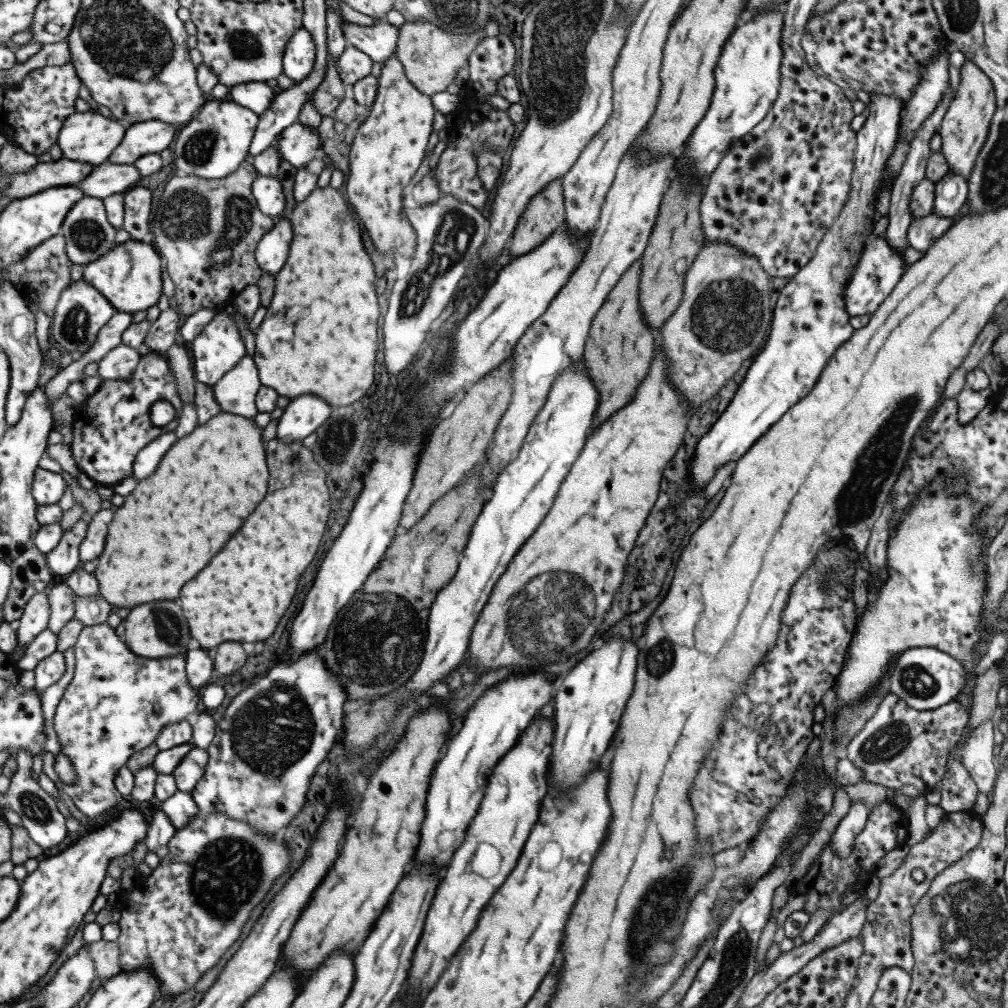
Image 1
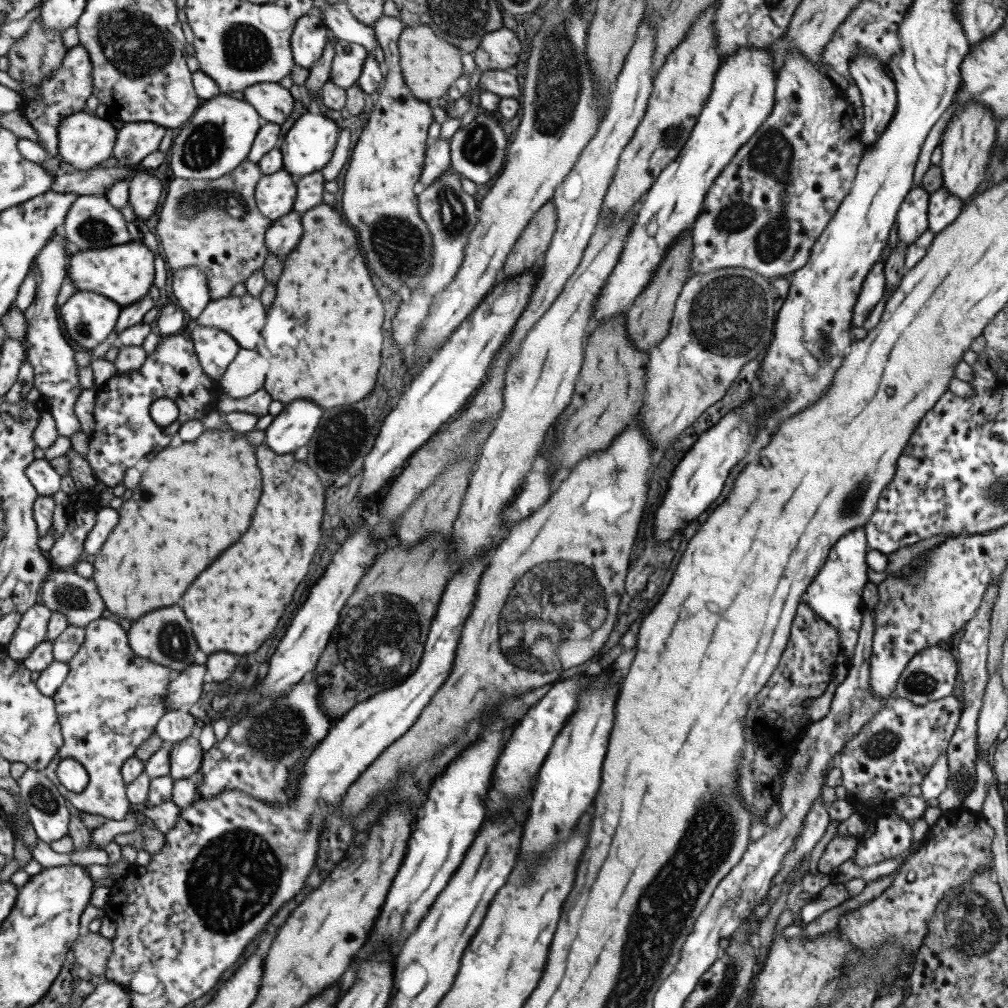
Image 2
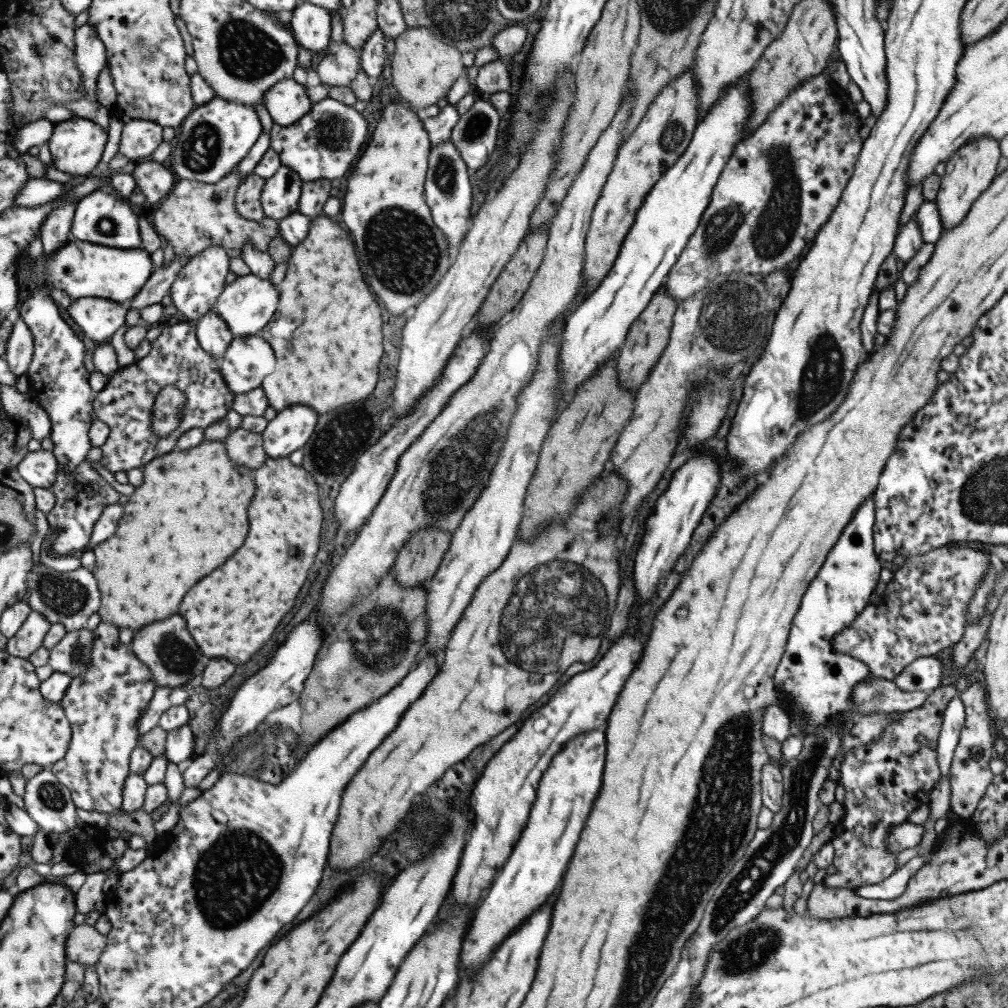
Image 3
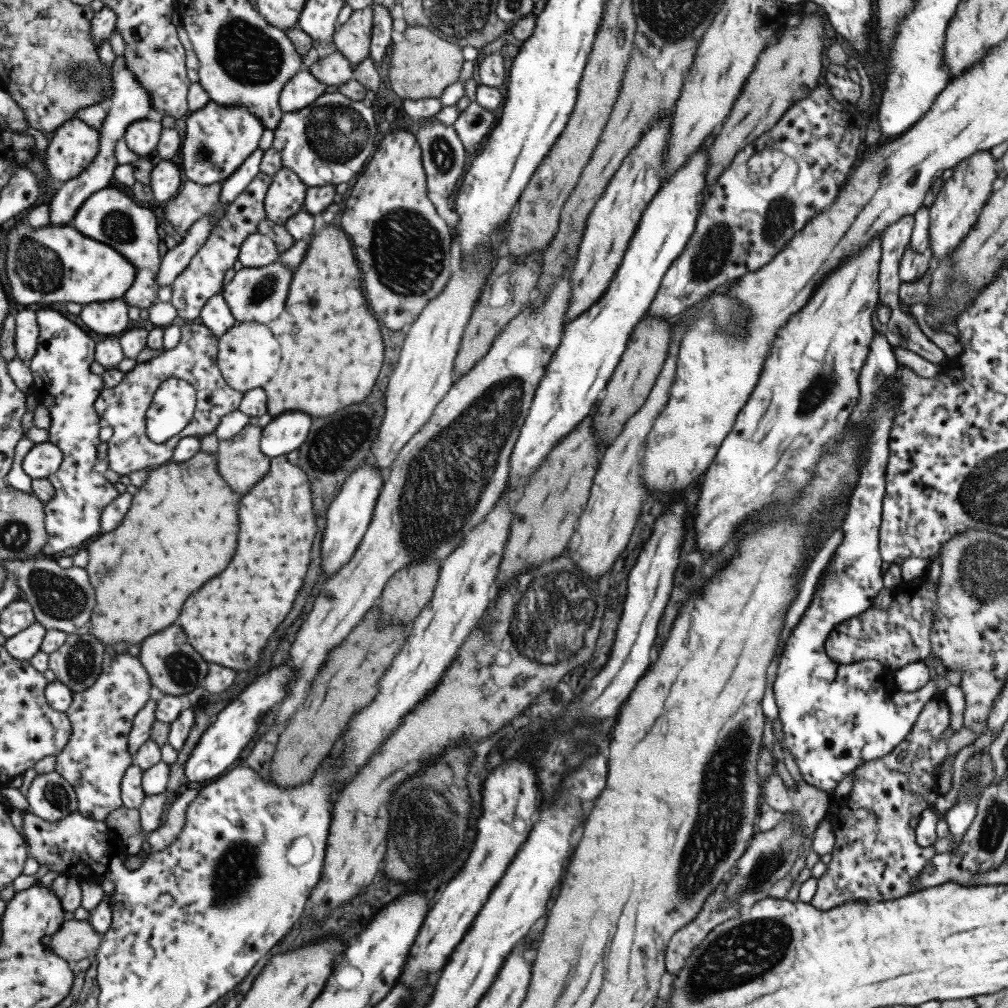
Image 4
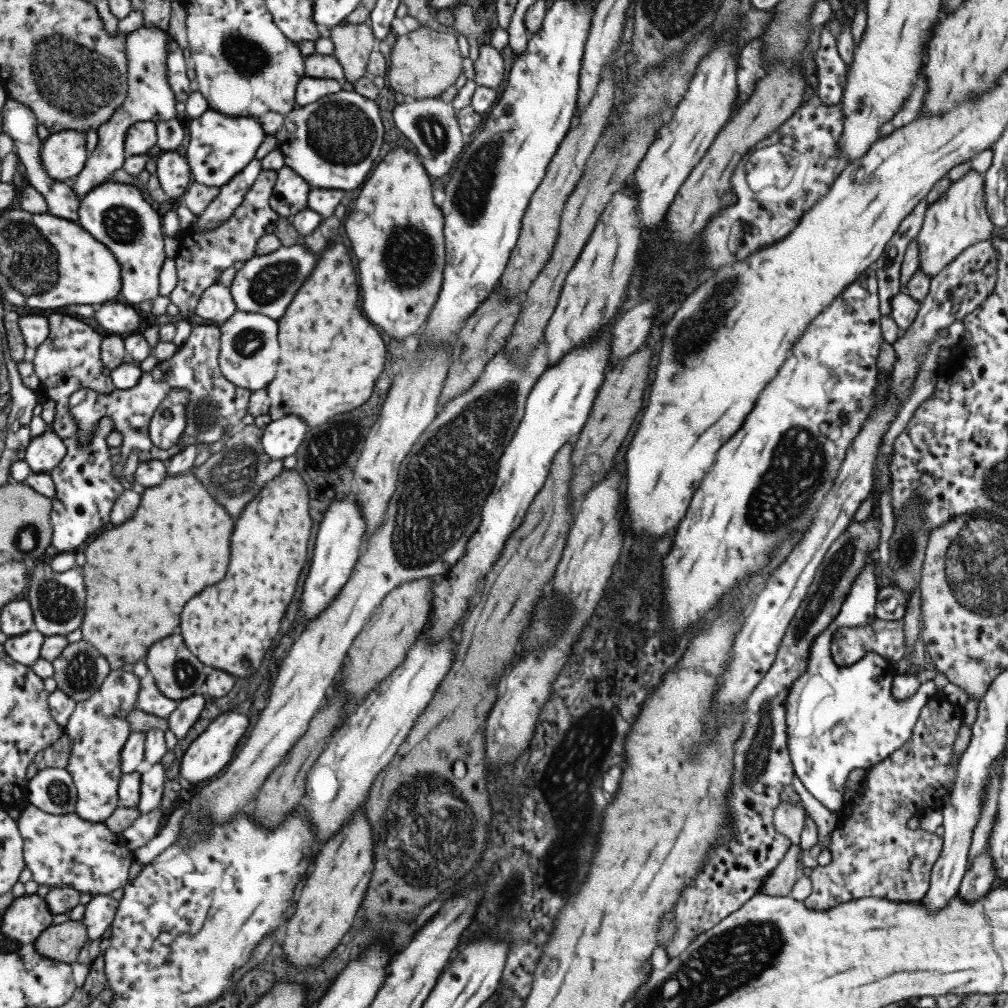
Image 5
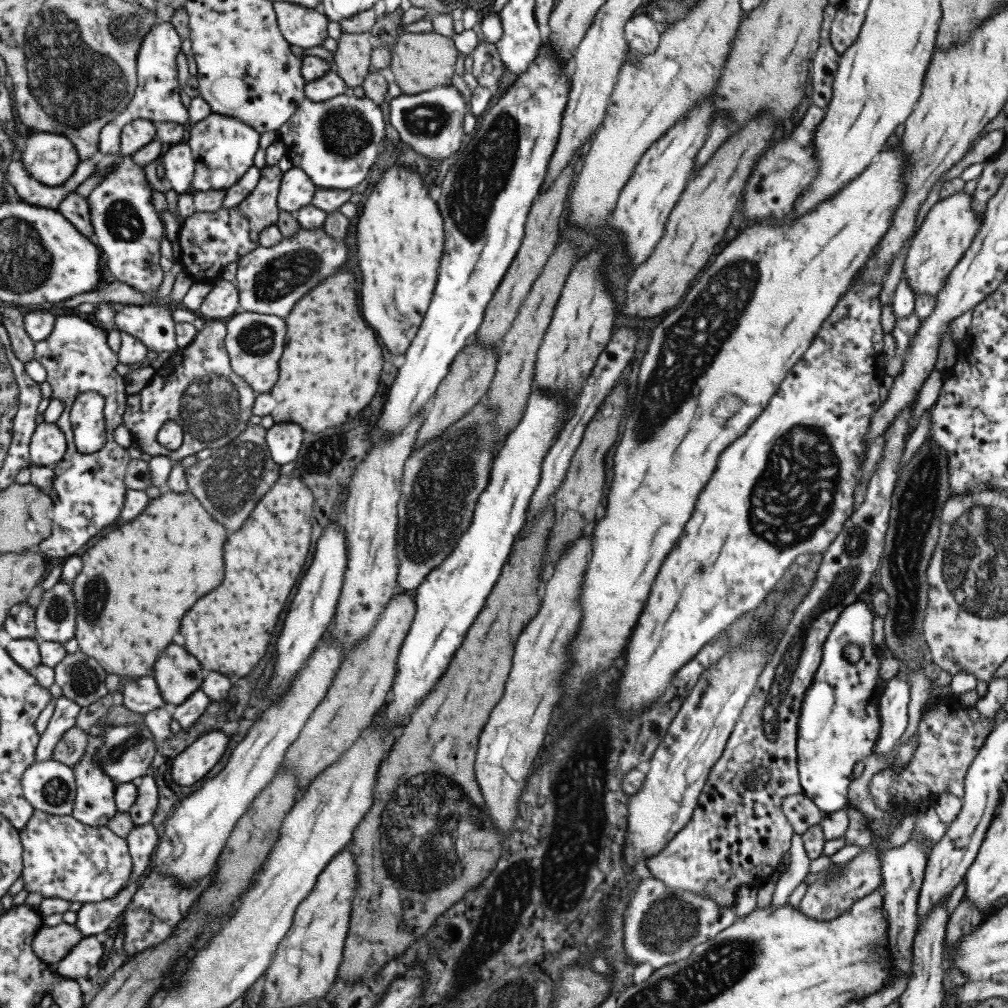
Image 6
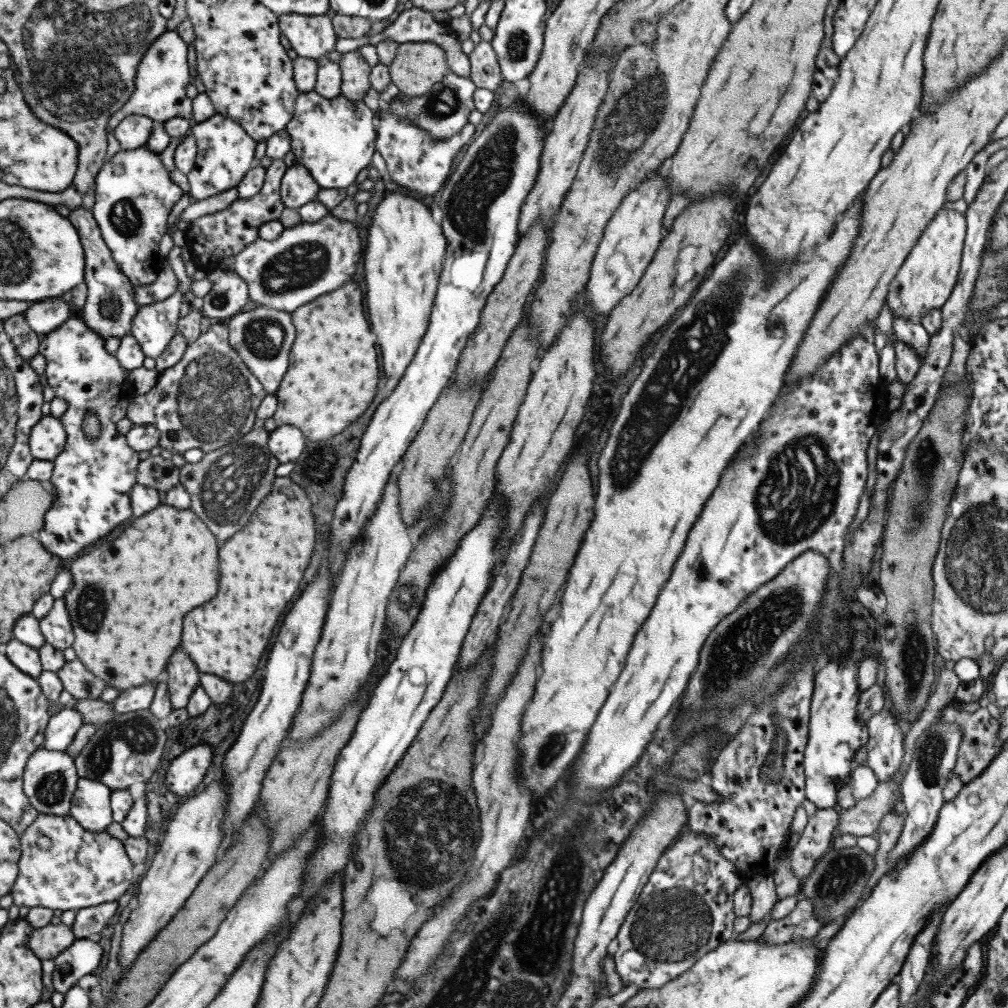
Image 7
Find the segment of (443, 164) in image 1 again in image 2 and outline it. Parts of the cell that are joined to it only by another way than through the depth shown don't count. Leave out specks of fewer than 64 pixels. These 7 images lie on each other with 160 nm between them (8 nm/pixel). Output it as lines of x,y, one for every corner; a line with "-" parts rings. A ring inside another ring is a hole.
502,27
500,30
484,34
473,51
475,67
481,73
489,70
512,70
520,53
520,44
515,33

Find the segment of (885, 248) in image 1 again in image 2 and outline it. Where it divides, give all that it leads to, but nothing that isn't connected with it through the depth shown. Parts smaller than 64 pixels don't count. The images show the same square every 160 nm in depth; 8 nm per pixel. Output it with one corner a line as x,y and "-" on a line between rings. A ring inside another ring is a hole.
879,259
873,263
873,266
870,266
870,271
865,275
852,310
850,322
853,328
860,328
867,314
879,302
879,298
881,298
885,289
883,269
884,262

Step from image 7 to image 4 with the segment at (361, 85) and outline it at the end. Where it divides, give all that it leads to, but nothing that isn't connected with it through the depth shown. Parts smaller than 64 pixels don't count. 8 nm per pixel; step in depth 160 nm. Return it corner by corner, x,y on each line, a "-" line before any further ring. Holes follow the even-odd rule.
372,4
357,10
348,10
333,29
333,44
354,69
367,58
369,32
373,32

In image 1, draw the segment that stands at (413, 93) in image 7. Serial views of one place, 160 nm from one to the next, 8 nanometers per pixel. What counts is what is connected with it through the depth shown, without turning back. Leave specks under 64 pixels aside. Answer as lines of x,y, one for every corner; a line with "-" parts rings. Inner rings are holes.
492,16
488,18
486,28
479,28
475,32
457,36
457,33
443,32
441,28
437,28
429,21
404,21
397,30
394,54
402,65
407,80
418,92
430,98
436,93
445,92
445,87
453,82
459,68
468,64
466,60
470,52
479,45
479,41
485,38
488,33
496,33
497,25
498,22

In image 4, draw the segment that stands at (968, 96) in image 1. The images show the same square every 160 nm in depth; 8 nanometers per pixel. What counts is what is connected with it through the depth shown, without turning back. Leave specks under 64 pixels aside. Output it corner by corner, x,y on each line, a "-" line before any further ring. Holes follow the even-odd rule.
977,151
969,155
963,162
953,168
951,177
940,181
936,197
928,207
928,237
929,250
937,260
941,261
949,256
951,251
962,242
967,231
974,226
982,206
986,203
996,178
994,158
989,151

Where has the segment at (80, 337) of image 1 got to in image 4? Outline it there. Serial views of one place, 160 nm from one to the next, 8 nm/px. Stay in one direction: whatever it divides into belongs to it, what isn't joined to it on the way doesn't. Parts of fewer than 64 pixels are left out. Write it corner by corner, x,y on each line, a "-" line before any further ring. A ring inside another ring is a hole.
124,299
82,305
77,320
88,330
105,336
119,336
131,328
129,307

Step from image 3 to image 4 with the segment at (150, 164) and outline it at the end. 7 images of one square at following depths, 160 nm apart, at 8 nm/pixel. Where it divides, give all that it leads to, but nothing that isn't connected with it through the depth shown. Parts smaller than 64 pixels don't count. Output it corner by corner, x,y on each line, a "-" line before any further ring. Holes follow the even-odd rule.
161,160
154,165
150,178
150,188
158,202
170,201
183,184
181,168
170,160

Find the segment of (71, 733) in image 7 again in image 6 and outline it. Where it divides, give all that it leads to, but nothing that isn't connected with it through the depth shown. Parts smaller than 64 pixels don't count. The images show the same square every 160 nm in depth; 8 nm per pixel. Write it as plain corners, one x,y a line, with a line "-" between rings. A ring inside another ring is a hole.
62,695
54,702
54,713
49,720
46,730
38,746
36,761
52,758
55,747
63,735
77,724
77,717
82,706
74,700

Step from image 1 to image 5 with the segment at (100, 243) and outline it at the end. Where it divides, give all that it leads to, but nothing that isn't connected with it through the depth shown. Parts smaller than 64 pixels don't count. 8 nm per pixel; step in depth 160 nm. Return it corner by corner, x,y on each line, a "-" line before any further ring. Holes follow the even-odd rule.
108,181
82,198
78,223
97,240
103,241
122,266
121,300
136,306
160,295
160,275
165,257
162,215
149,204
141,188
129,183

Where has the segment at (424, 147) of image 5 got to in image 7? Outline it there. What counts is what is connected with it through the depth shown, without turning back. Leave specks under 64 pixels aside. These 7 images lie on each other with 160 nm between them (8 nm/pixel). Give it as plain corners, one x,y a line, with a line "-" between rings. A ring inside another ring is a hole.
447,70
439,82
431,85
428,93
409,98
399,94
398,98
391,98
387,104
389,104
390,112
394,112
395,116
402,116
402,113
405,113
416,126
424,130
429,136
438,138
438,140
447,140
449,136
453,136
467,124
467,116
474,109
472,96
475,90
476,86
471,80

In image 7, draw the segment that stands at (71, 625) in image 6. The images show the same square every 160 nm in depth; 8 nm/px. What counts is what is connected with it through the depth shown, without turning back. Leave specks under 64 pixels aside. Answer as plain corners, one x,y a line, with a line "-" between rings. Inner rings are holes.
58,598
54,602
53,610
45,616
45,620
41,620
41,630
47,638
47,643
55,649
73,648
76,636
71,626
67,604
63,598

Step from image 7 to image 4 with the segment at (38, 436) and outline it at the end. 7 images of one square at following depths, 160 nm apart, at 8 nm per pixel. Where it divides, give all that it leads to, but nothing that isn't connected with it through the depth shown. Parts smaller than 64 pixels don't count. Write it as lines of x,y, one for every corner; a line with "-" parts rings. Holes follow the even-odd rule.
47,440
29,450
22,461
22,468
32,481
49,479
62,467
63,459
62,448

